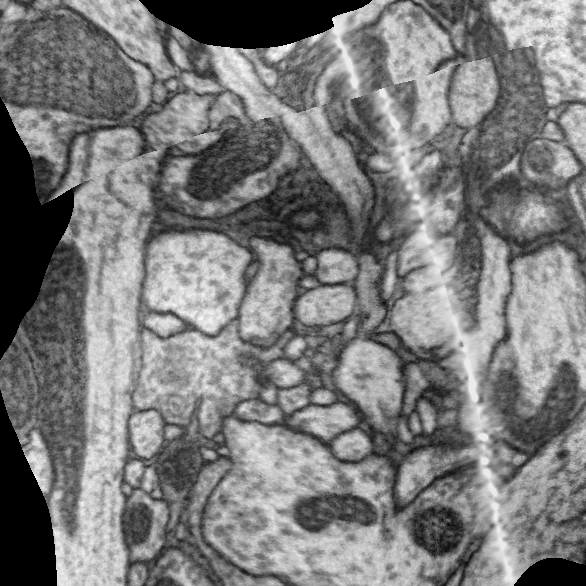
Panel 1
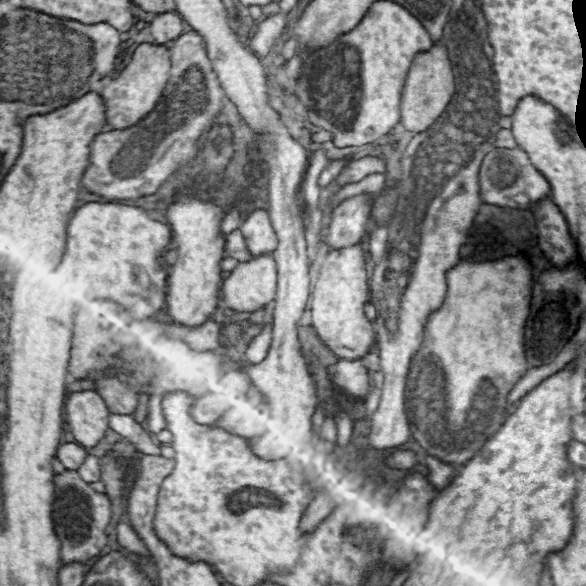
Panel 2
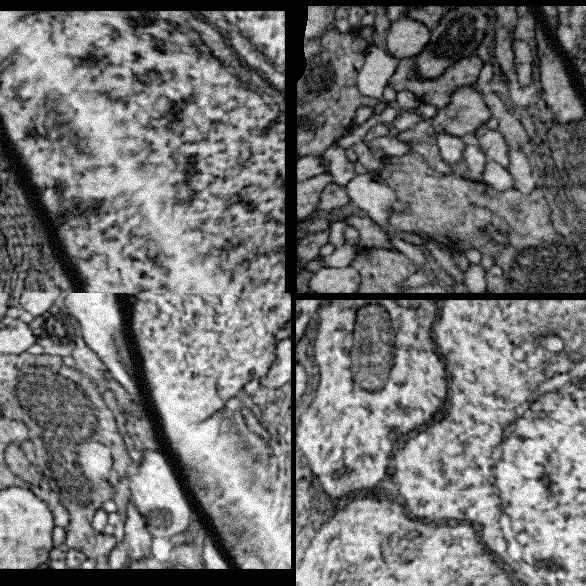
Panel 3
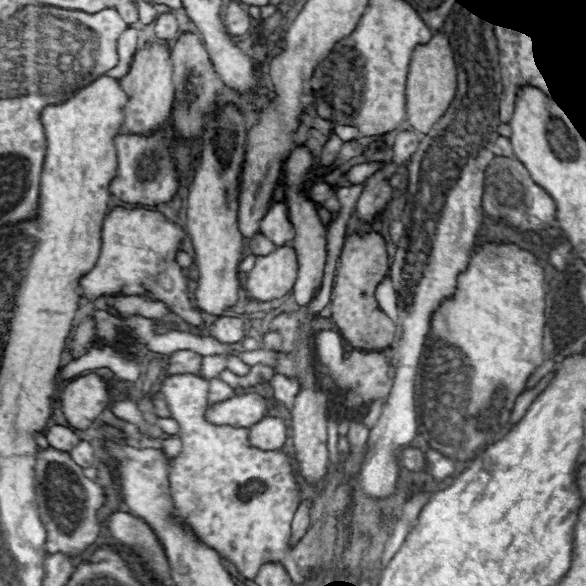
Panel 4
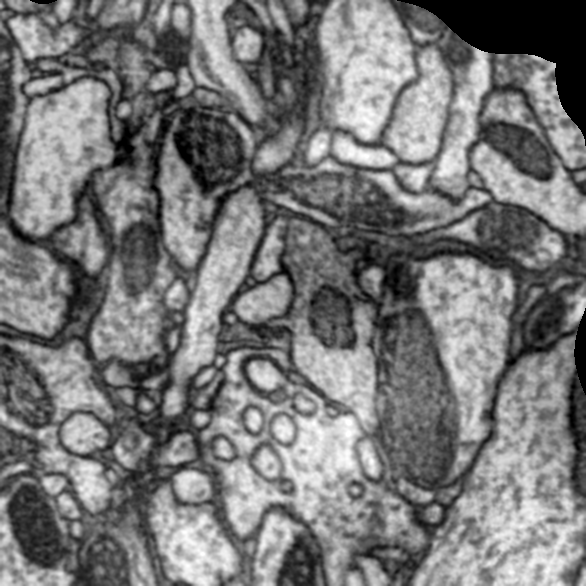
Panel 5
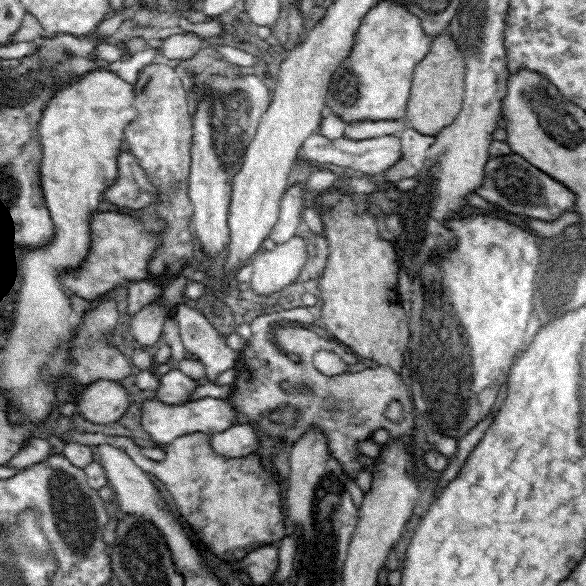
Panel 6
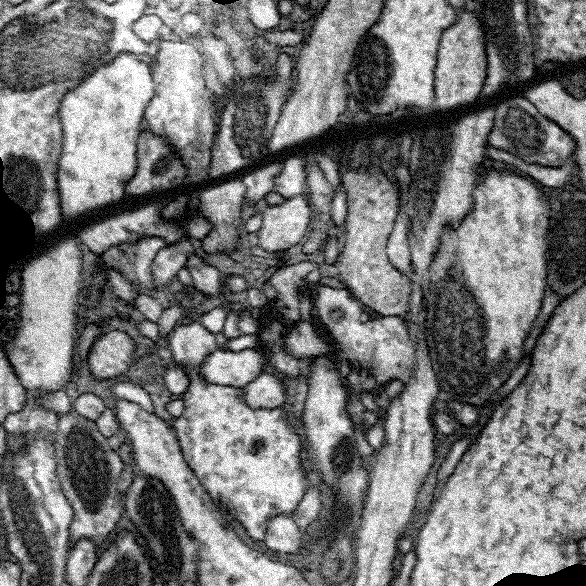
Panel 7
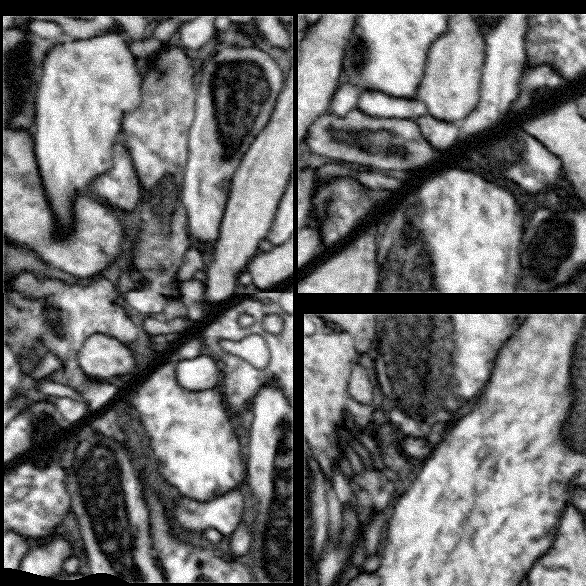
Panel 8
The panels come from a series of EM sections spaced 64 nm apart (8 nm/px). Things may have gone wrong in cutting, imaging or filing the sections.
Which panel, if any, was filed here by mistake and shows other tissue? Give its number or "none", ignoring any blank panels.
3

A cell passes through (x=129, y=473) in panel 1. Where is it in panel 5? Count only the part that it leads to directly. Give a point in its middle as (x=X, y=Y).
(x=54, y=484)

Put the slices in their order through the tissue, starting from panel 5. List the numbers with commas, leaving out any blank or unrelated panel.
5, 8, 6, 7, 4, 2, 1

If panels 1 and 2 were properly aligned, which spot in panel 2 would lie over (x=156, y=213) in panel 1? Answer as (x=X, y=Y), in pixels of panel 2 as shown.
(x=77, y=192)

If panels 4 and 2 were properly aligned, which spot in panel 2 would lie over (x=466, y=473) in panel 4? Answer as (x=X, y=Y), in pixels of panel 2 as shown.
(x=466, y=465)

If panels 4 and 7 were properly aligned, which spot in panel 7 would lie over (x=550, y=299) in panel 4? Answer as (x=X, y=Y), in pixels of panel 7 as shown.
(x=551, y=243)

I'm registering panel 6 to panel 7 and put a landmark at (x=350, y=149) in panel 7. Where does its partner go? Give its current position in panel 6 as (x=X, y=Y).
(x=341, y=206)

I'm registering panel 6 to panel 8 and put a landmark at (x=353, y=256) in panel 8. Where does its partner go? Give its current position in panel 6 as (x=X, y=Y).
(x=383, y=292)

